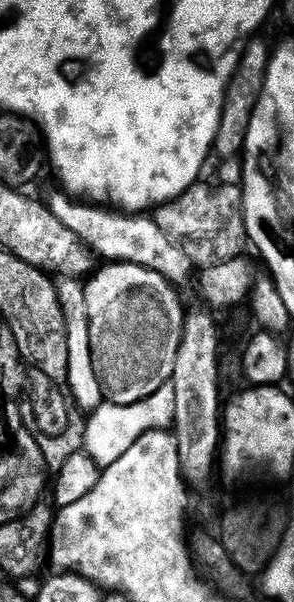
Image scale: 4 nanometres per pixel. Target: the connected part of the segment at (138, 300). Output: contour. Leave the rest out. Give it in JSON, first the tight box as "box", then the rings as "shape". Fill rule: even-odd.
{"box":[81,263,185,404],"shape":[[[127,263],[106,267],[86,282],[87,294],[81,297],[88,311],[92,365],[110,404],[135,404],[153,396],[172,372],[171,352],[177,341],[177,326],[185,317],[183,301],[179,293],[163,297],[151,281],[139,281],[139,273],[127,277]]]}

